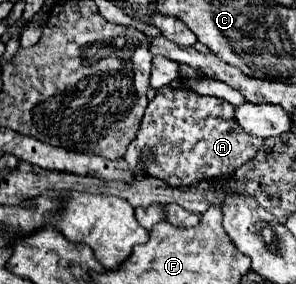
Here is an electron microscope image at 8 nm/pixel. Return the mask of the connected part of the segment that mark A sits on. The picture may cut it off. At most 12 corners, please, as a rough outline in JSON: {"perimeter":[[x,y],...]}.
{"perimeter":[[164,86],[126,150],[138,176],[216,178],[262,148],[236,106]]}

